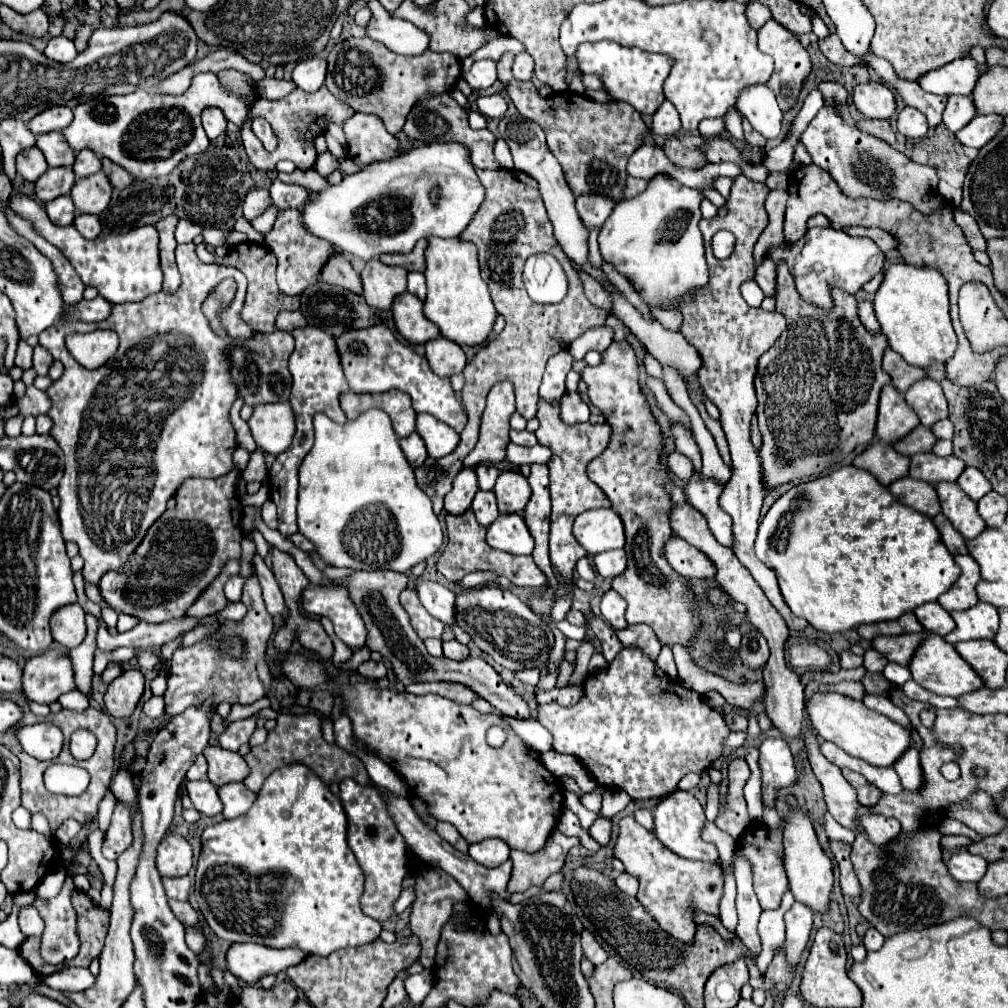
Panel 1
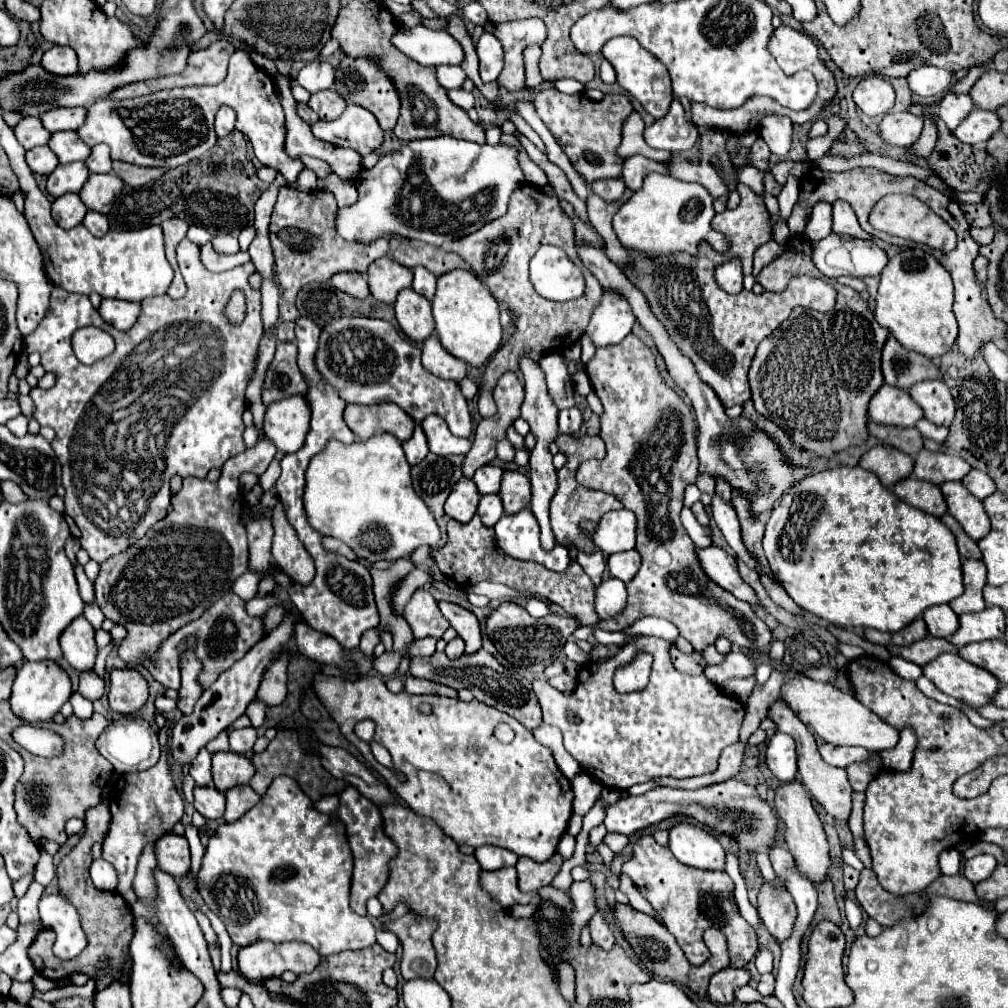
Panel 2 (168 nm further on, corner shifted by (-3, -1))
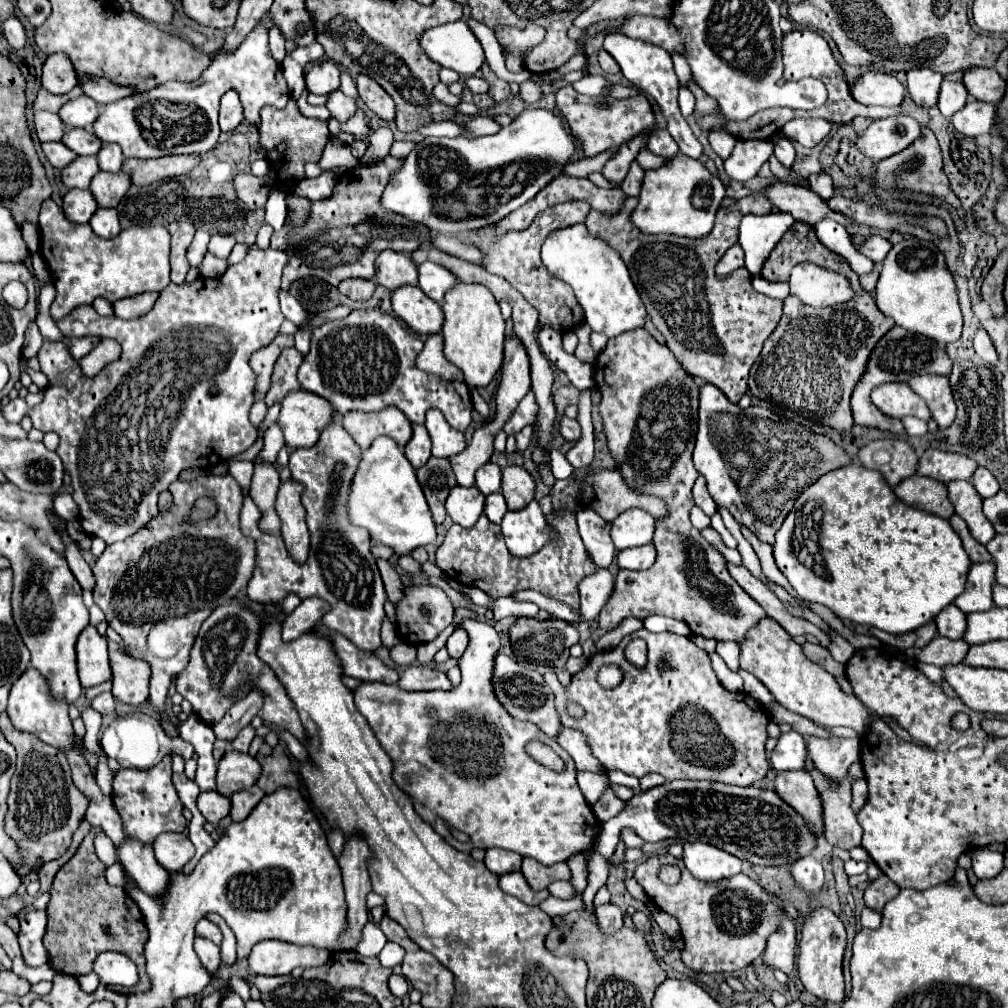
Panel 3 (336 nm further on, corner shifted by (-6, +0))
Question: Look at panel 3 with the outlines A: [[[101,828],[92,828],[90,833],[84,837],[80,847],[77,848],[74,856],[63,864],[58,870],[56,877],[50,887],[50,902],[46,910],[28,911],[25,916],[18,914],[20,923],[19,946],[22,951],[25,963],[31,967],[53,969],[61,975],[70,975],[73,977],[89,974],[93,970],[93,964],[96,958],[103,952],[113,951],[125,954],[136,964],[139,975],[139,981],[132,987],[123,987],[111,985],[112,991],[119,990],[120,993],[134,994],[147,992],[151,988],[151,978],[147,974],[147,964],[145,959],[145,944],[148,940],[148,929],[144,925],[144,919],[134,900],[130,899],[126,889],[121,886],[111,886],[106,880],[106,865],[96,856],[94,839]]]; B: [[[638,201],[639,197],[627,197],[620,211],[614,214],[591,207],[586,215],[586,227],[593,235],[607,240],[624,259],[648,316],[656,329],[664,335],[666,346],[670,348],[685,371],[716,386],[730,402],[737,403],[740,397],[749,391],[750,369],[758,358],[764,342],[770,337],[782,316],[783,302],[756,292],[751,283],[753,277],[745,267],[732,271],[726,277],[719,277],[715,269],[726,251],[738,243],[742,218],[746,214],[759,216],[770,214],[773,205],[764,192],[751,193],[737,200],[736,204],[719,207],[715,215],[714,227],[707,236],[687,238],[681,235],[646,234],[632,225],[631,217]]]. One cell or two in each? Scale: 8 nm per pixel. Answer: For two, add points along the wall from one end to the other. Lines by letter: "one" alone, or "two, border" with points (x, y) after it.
A: two, border (45, 910), (46, 927), (42, 943), (47, 951), (48, 965)
B: one

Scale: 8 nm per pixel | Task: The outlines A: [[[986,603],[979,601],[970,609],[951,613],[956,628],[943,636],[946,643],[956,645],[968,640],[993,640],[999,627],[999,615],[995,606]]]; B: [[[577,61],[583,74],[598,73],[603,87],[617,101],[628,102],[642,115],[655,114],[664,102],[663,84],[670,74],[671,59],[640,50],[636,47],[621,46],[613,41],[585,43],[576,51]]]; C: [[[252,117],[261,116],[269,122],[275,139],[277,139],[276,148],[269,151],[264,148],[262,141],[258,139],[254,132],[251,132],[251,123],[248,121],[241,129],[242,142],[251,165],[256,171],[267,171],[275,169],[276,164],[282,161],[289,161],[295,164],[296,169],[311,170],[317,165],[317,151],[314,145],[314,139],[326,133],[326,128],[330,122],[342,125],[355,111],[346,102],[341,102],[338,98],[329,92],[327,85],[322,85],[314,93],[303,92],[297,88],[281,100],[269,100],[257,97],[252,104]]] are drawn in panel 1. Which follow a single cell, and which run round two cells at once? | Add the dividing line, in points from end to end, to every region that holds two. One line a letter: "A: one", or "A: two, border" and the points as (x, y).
A: one
B: one
C: one

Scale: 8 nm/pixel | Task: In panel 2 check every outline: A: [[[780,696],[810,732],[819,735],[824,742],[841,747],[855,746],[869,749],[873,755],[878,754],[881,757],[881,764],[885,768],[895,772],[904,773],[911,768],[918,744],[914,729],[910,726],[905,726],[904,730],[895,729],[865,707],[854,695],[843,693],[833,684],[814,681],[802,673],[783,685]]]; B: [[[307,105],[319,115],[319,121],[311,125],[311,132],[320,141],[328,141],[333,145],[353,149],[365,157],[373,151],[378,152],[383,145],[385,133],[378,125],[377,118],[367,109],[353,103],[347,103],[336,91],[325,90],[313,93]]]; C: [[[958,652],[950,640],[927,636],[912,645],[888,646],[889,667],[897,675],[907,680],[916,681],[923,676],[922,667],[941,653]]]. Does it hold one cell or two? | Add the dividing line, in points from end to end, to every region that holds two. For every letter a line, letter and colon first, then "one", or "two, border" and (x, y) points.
A: two, border (900, 730), (898, 740), (894, 746), (877, 753)
B: two, border (348, 103), (342, 113), (336, 118), (319, 120)
C: two, border (890, 656), (902, 656), (921, 667)

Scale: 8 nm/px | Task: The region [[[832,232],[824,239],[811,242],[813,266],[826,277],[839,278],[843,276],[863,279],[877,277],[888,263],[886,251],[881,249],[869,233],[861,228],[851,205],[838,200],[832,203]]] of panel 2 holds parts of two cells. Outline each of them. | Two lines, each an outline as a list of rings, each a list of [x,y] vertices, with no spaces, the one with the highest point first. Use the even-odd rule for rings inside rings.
[[[838,200],[832,203],[832,233],[842,236],[851,236],[862,240],[874,240],[869,233],[861,228],[857,216],[852,211],[851,205],[846,201]]]
[[[829,233],[824,239],[811,242],[813,266],[826,277],[839,278],[843,276],[863,279],[877,277],[888,263],[886,251],[881,249],[874,240],[862,240],[851,236]]]

